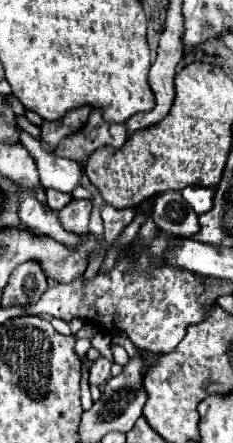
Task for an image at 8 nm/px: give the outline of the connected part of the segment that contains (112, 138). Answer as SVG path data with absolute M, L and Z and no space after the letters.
M91 112L91 118L87 120L87 128L81 130L81 134L75 134L59 146L59 156L71 158L75 162L85 162L89 154L101 146L113 146L119 148L129 138L125 124L111 124L103 120L101 112Z

